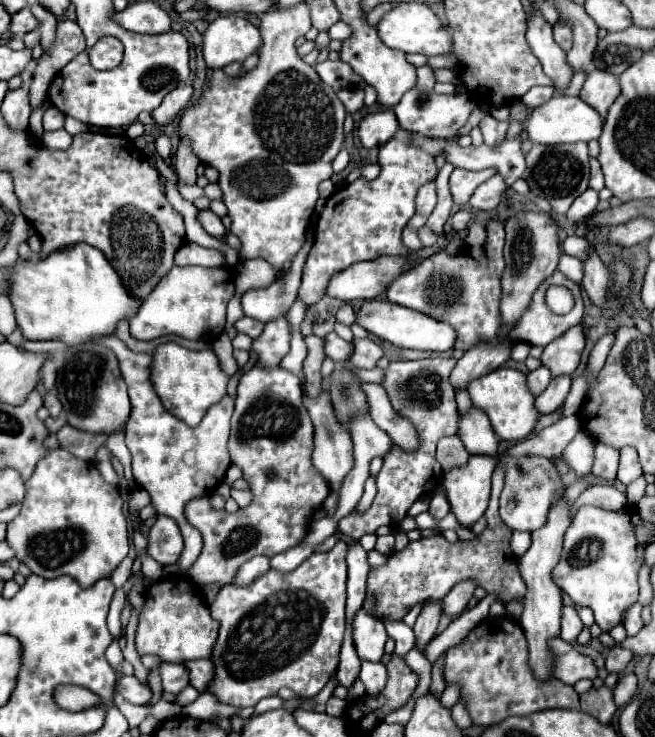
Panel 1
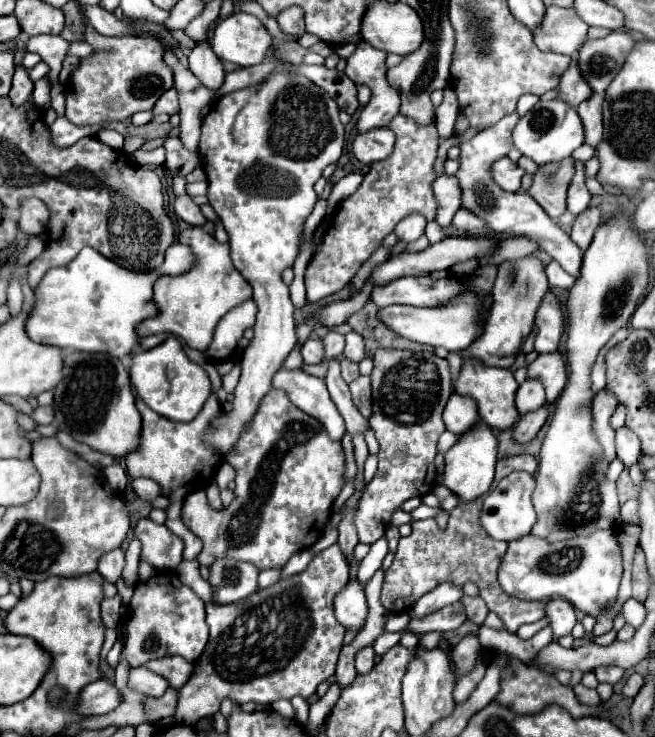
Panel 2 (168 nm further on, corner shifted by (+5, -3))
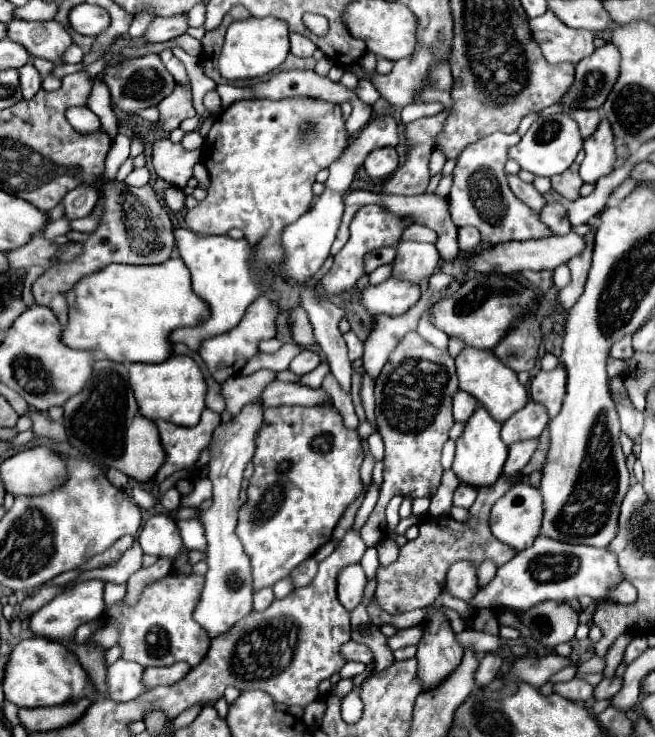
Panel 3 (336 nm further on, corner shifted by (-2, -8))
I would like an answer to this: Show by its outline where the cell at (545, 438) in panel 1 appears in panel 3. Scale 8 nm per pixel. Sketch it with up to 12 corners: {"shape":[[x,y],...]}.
{"shape":[[519,480],[481,488],[465,522],[427,516],[395,564],[377,570],[389,614],[435,604],[451,564],[503,566],[515,550],[489,530]]}

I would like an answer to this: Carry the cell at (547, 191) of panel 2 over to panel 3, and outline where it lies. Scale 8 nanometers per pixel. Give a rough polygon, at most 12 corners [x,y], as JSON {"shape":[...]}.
{"shape":[[549,198],[539,212],[541,222],[563,236],[571,232],[567,208],[559,198]]}

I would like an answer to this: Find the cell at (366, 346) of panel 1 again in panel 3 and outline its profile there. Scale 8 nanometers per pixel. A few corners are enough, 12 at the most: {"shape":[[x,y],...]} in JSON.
{"shape":[[353,332],[345,334],[351,362],[363,356],[363,342]]}

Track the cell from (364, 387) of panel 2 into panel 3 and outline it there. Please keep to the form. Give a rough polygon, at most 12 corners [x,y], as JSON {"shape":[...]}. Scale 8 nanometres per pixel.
{"shape":[[431,290],[403,316],[375,316],[363,368],[375,380],[389,354],[417,328]]}

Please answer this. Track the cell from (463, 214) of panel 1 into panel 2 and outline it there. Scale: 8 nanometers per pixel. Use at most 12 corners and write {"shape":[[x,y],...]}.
{"shape":[[436,221],[426,223],[424,235],[430,243],[446,237],[444,229]]}

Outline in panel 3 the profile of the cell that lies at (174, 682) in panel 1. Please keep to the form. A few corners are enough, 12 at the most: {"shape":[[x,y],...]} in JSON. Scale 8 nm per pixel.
{"shape":[[117,660],[107,670],[111,700],[145,694],[143,666]]}

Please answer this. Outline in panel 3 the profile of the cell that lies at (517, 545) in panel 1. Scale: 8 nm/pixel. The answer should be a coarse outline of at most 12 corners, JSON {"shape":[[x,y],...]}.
{"shape":[[537,536],[471,608],[605,600],[623,582],[609,548]]}

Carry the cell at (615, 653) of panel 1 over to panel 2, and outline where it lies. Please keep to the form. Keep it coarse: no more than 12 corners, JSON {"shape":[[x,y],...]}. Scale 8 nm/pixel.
{"shape":[[598,667],[600,683],[618,683],[624,675],[620,667]]}

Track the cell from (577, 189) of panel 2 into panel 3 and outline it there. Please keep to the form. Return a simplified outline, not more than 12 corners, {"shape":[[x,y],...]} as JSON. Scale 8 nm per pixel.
{"shape":[[579,164],[551,178],[553,190],[565,200],[579,198],[583,180]]}

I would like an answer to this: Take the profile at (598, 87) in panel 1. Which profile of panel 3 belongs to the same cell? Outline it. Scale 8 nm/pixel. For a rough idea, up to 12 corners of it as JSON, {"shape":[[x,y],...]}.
{"shape":[[607,118],[585,138],[583,182],[615,168],[615,142]]}

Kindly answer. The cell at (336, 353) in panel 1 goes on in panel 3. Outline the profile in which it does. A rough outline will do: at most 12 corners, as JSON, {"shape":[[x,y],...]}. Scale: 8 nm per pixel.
{"shape":[[303,348],[289,370],[307,374],[319,366],[319,354]]}

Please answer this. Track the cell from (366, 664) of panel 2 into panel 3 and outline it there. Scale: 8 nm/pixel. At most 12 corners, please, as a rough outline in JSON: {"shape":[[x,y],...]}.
{"shape":[[347,642],[343,656],[347,660],[373,664],[371,648],[359,642]]}

